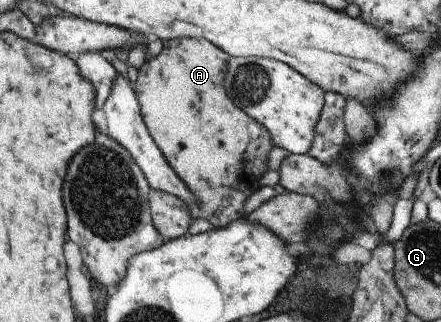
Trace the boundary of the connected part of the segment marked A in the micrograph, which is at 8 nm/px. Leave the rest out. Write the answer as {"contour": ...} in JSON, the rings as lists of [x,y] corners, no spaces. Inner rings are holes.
{"contour":[[[205,39],[163,40],[163,49],[156,57],[145,60],[138,69],[138,80],[134,84],[141,117],[151,137],[173,171],[193,193],[193,199],[197,199],[203,211],[201,217],[207,219],[213,229],[227,227],[229,223],[247,216],[244,203],[264,187],[259,180],[269,171],[268,155],[275,148],[269,131],[229,99],[223,87],[223,77],[229,69],[229,56]]]}

